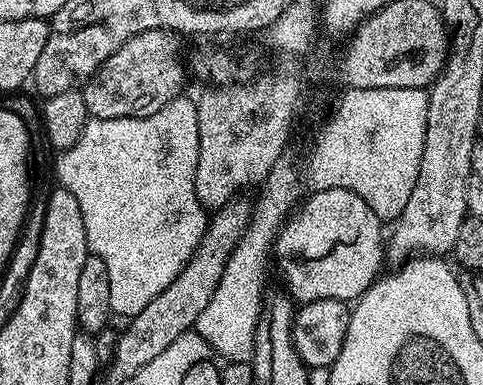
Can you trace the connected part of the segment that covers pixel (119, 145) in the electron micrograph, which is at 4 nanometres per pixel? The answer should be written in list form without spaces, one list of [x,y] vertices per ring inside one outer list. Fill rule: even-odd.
[[[181,94],[169,106],[157,110],[157,114],[149,114],[145,118],[109,118],[108,120],[88,119],[85,130],[81,130],[81,138],[73,142],[73,146],[66,148],[64,152],[58,153],[55,160],[55,176],[58,187],[69,190],[73,198],[77,198],[77,206],[81,206],[81,218],[85,218],[85,238],[90,255],[97,256],[105,262],[109,269],[109,306],[116,317],[127,316],[133,318],[161,290],[165,290],[181,274],[181,270],[187,267],[191,261],[191,255],[197,250],[197,246],[203,241],[203,235],[207,229],[209,219],[208,209],[203,207],[203,203],[197,198],[195,189],[195,179],[197,178],[197,154],[199,153],[199,130],[197,128],[197,103],[190,100],[187,94]]]

